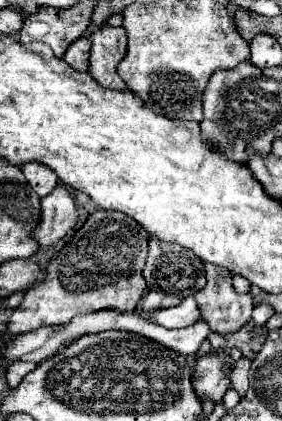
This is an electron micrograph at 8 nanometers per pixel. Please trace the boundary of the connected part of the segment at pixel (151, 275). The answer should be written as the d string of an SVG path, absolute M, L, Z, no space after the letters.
M150 238L148 246L150 250L148 250L146 266L144 266L144 278L150 290L162 290L178 298L196 296L196 292L202 290L202 286L206 284L206 270L204 270L204 262L194 252L178 244L164 244L158 238Z

